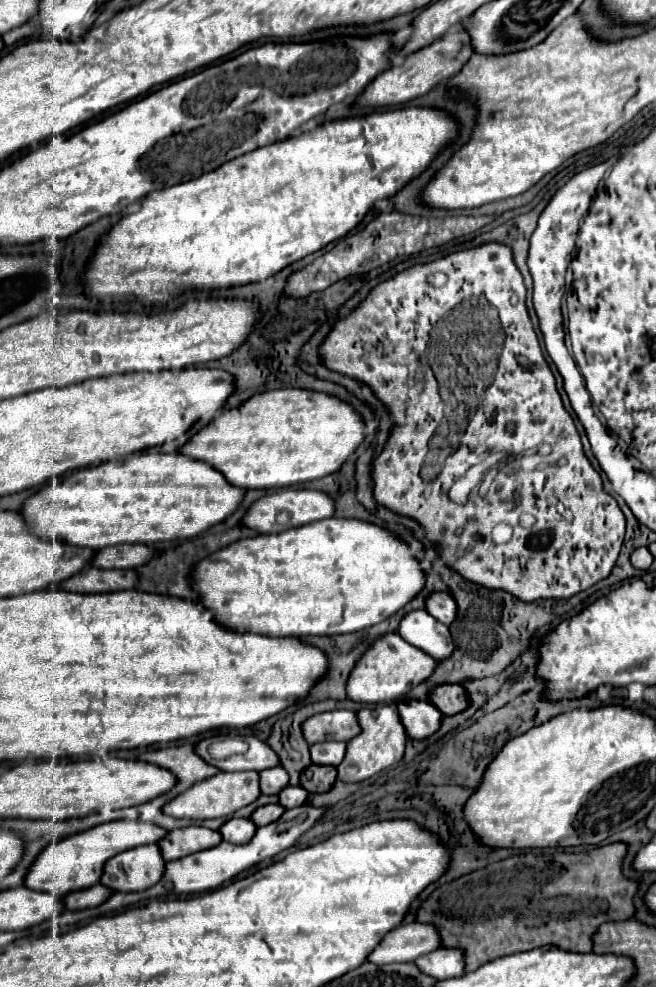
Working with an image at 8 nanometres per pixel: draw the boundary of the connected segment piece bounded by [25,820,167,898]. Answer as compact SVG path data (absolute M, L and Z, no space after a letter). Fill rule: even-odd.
M117 820L117 822L99 824L91 830L57 840L47 850L43 850L39 854L39 858L35 860L33 868L29 870L29 874L25 876L25 886L31 890L43 890L53 896L65 898L67 894L71 894L75 890L83 890L83 888L91 888L91 886L99 884L105 862L109 858L113 858L115 854L135 848L135 846L141 846L141 844L159 842L165 834L167 834L167 830L163 830L155 824L141 822L141 820Z

